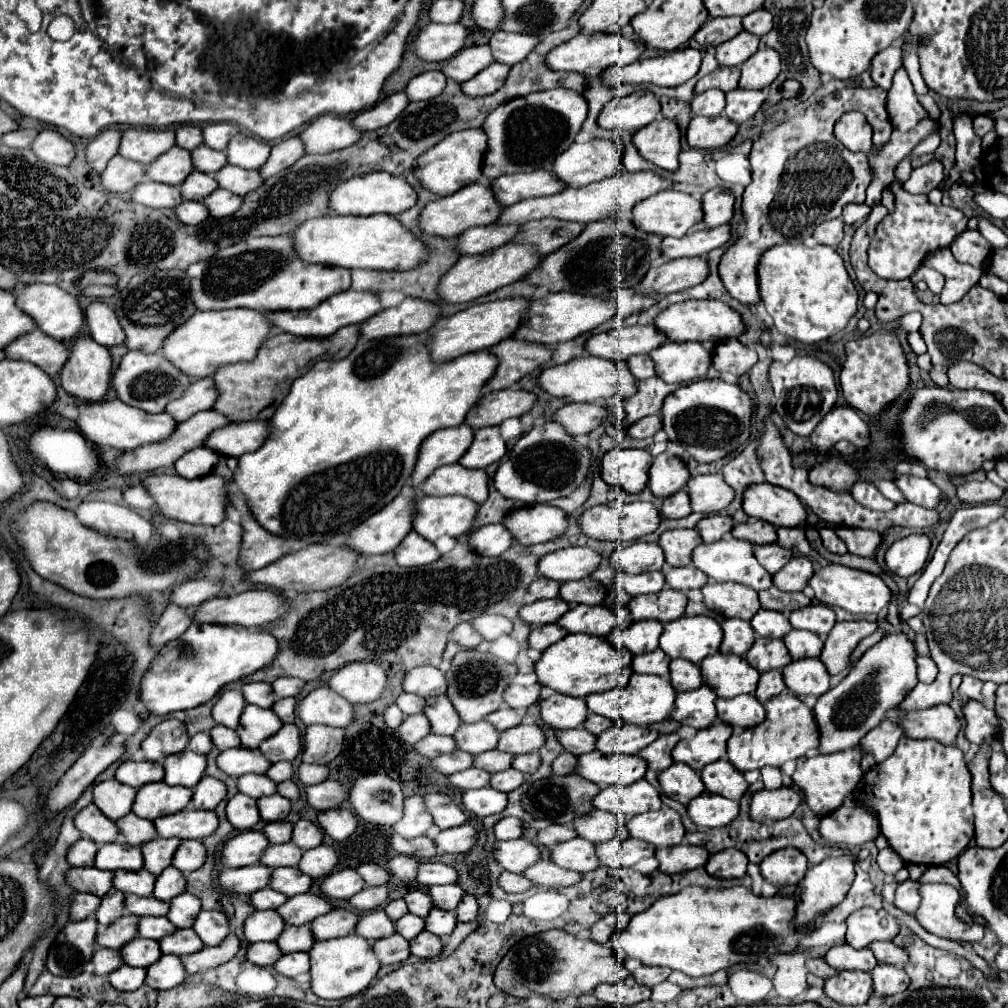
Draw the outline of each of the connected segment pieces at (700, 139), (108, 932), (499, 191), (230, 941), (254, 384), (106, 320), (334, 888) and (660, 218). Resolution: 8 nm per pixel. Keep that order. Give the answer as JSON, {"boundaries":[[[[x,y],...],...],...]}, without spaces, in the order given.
{"boundaries":[[[[694,116],[686,128],[686,142],[690,148],[714,150],[726,146],[736,132],[738,126],[732,124],[726,116],[718,116],[712,120],[704,116]]],[[[120,916],[118,920],[114,920],[108,928],[98,930],[96,934],[96,946],[102,948],[112,948],[118,950],[122,944],[126,944],[128,940],[136,938],[136,924],[138,924],[138,916]]],[[[536,170],[536,172],[522,172],[512,176],[500,176],[492,180],[492,192],[500,206],[512,206],[526,198],[536,196],[550,196],[564,188],[560,180],[552,176],[548,170]]],[[[230,932],[222,944],[218,946],[204,946],[202,950],[194,952],[194,954],[186,954],[186,956],[180,956],[182,960],[182,966],[186,968],[188,974],[196,974],[196,972],[204,972],[208,968],[216,968],[228,960],[232,960],[232,956],[236,956],[238,952],[238,938],[234,932]]],[[[348,326],[338,330],[334,336],[320,338],[320,340],[300,340],[298,336],[288,334],[274,334],[262,342],[258,348],[258,354],[250,362],[234,362],[220,366],[214,372],[214,386],[218,390],[218,400],[214,402],[212,410],[224,414],[232,422],[246,422],[246,420],[258,420],[272,408],[272,412],[280,406],[284,396],[288,394],[288,388],[294,378],[298,378],[298,370],[310,364],[316,358],[322,356],[334,356],[344,358],[348,356],[360,336],[360,326]]],[[[92,302],[86,310],[86,324],[90,328],[90,336],[102,346],[116,346],[124,342],[124,330],[114,314],[114,308],[106,302]]],[[[350,868],[328,874],[320,884],[324,898],[330,898],[330,900],[348,900],[362,888],[364,888],[364,882],[356,874],[356,870],[350,870]]],[[[664,190],[640,200],[632,208],[630,220],[646,234],[678,238],[684,236],[688,228],[700,224],[700,200],[690,194]]]]}

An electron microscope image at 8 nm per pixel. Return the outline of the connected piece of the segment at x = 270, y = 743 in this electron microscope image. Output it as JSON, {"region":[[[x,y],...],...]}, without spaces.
{"region":[[[284,724],[276,734],[260,744],[260,752],[270,762],[294,760],[300,752],[300,732],[294,724]]]}

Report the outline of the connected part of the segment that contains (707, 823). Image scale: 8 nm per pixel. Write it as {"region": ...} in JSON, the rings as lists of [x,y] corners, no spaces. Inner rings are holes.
{"region":[[[702,792],[694,800],[690,800],[688,816],[696,826],[702,828],[716,828],[730,824],[736,818],[738,812],[738,802],[728,800],[724,796],[716,796],[710,792]]]}

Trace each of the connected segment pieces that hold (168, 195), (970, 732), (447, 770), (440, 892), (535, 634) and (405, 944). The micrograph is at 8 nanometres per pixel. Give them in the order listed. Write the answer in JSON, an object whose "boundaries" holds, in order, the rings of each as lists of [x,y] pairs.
{"boundaries":[[[[148,180],[140,182],[132,190],[130,198],[132,202],[150,208],[174,208],[182,200],[178,186],[168,186],[160,182],[148,182]]],[[[968,700],[962,706],[964,712],[964,736],[972,746],[980,746],[984,742],[992,742],[994,736],[998,734],[998,718],[994,710],[982,706],[976,700]]],[[[454,750],[450,754],[440,754],[432,760],[432,766],[444,774],[444,776],[450,776],[454,772],[460,772],[460,770],[466,770],[472,766],[472,760],[474,756],[468,754],[468,752],[460,752],[460,750]]],[[[448,884],[448,886],[430,886],[428,894],[432,898],[432,904],[442,910],[454,910],[460,898],[464,896],[464,890],[458,884]]],[[[546,624],[546,626],[540,626],[540,628],[534,628],[530,632],[530,638],[528,638],[528,644],[538,650],[538,652],[544,652],[548,646],[552,646],[554,642],[558,642],[560,638],[564,638],[564,630],[558,626],[558,624]]],[[[392,934],[388,938],[380,938],[376,942],[372,942],[372,950],[378,956],[380,964],[398,964],[404,962],[410,952],[410,942],[404,940],[400,934]]]]}

